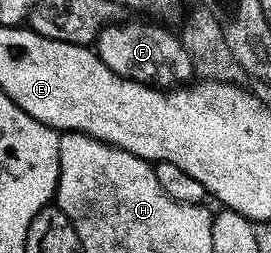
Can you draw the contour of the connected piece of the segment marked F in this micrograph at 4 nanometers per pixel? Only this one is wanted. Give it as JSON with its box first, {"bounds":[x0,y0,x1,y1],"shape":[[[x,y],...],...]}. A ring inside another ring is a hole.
{"bounds":[96,20,195,88],"shape":[[[119,20],[113,26],[106,26],[98,34],[96,52],[106,61],[108,68],[112,68],[114,74],[125,78],[131,78],[133,82],[140,82],[147,86],[159,88],[177,88],[189,83],[195,77],[192,60],[188,58],[181,37],[177,33],[165,30],[162,26],[149,26],[146,22],[126,22]]]}

